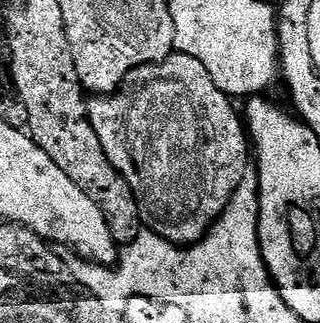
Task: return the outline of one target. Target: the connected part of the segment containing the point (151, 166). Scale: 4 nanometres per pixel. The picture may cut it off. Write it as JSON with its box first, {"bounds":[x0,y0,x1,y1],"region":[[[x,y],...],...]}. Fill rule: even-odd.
{"bounds":[88,53,251,245],"region":[[[180,53],[169,55],[160,63],[136,67],[115,93],[88,100],[89,120],[95,133],[99,133],[99,145],[103,145],[107,161],[115,165],[131,187],[142,224],[168,243],[192,245],[205,238],[227,209],[235,189],[250,174],[251,140],[233,103],[195,57]]]}

